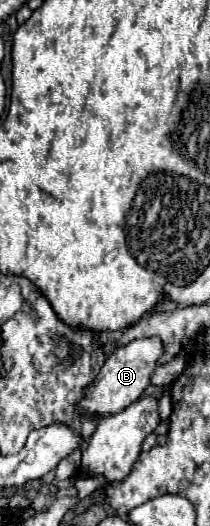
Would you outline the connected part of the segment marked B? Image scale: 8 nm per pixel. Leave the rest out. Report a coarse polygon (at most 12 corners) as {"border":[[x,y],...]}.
{"border":[[134,339],[106,359],[78,411],[126,409],[150,385],[164,345]]}

